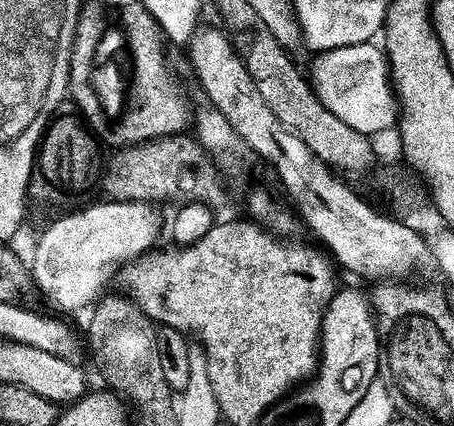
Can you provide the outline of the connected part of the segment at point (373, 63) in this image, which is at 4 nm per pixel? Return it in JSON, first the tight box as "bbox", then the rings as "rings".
{"bbox":[309,41,399,136],"rings":[[[369,41],[367,43],[353,43],[351,46],[335,47],[327,52],[318,53],[314,60],[313,70],[311,74],[309,73],[309,78],[321,104],[331,110],[341,122],[346,122],[351,129],[359,130],[365,135],[372,136],[379,131],[391,130],[390,127],[399,118],[399,105],[390,84],[391,73],[388,56],[378,43]]]}

